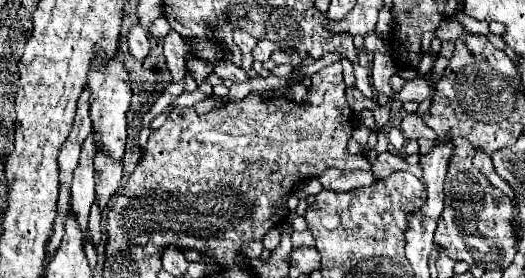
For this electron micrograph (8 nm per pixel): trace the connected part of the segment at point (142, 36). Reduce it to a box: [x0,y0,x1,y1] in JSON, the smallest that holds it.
[129,25,151,61]

